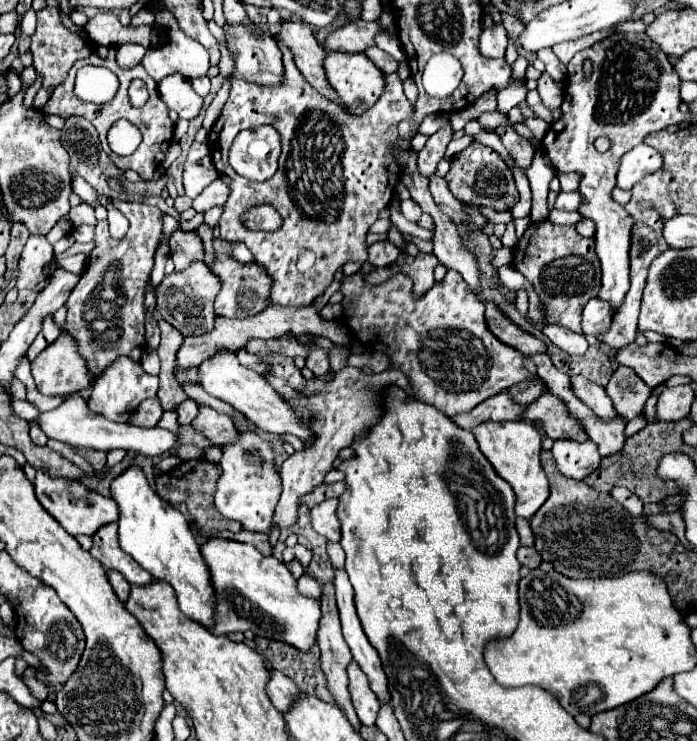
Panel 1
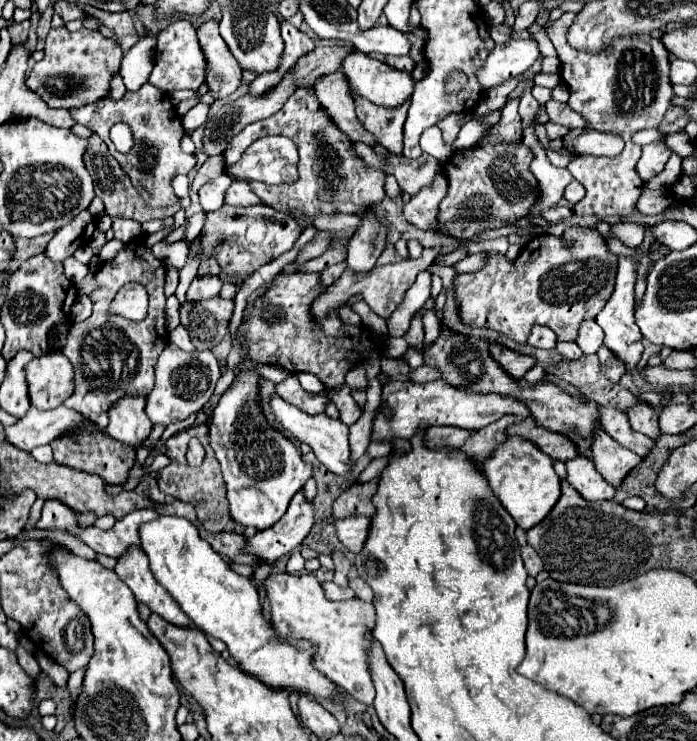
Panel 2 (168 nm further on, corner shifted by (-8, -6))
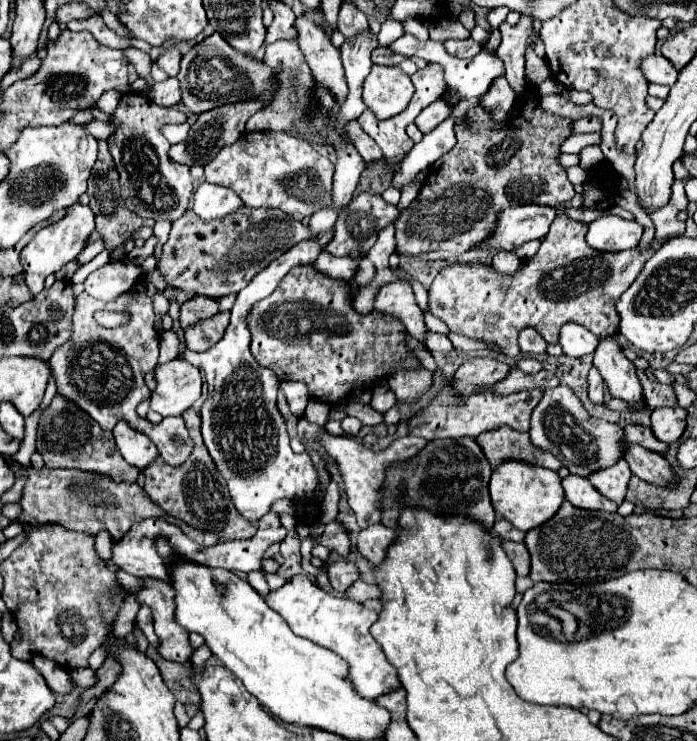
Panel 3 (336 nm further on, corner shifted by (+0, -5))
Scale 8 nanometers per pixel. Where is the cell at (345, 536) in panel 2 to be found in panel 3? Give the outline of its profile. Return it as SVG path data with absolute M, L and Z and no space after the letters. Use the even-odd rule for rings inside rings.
M372 525L358 533L358 551L372 563L382 563L388 547L396 541L396 533L384 525Z

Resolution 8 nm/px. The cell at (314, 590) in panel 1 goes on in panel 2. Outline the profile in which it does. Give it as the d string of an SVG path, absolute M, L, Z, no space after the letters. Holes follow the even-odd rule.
M324 582L322 584L322 590L324 590L326 598L330 598L330 600L350 600L350 598L356 596L352 592L352 588L340 588L334 582Z

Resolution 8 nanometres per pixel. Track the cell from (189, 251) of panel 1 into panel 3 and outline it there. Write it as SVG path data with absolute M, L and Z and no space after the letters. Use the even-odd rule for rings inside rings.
M192 297L184 307L180 309L180 323L182 329L192 327L200 321L206 321L218 313L218 301L212 297Z

